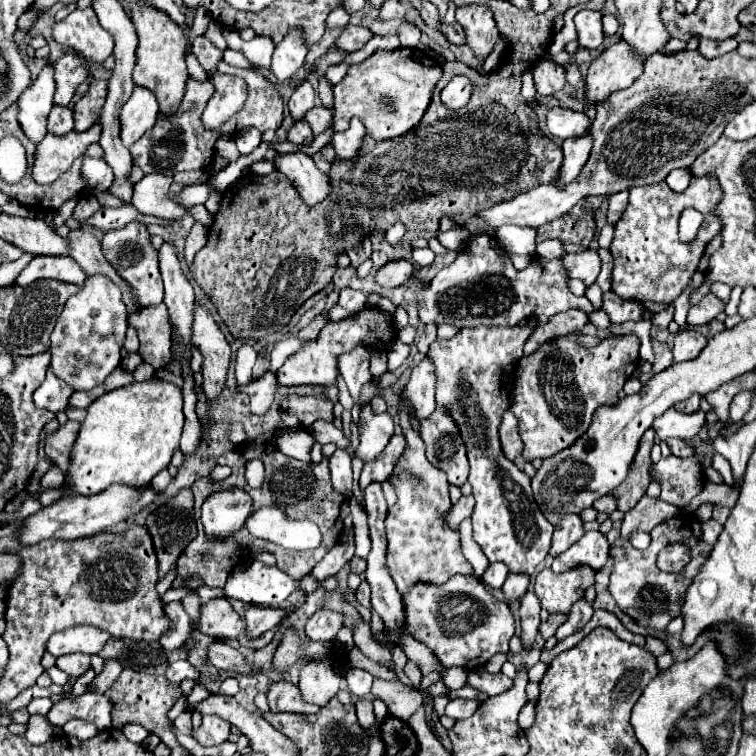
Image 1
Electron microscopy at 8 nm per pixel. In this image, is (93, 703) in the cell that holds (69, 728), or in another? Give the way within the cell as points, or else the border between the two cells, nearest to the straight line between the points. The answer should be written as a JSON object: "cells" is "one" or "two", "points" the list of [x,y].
{"cells":"two","points":[[62,727],[66,722],[79,718],[95,724],[99,731]]}

